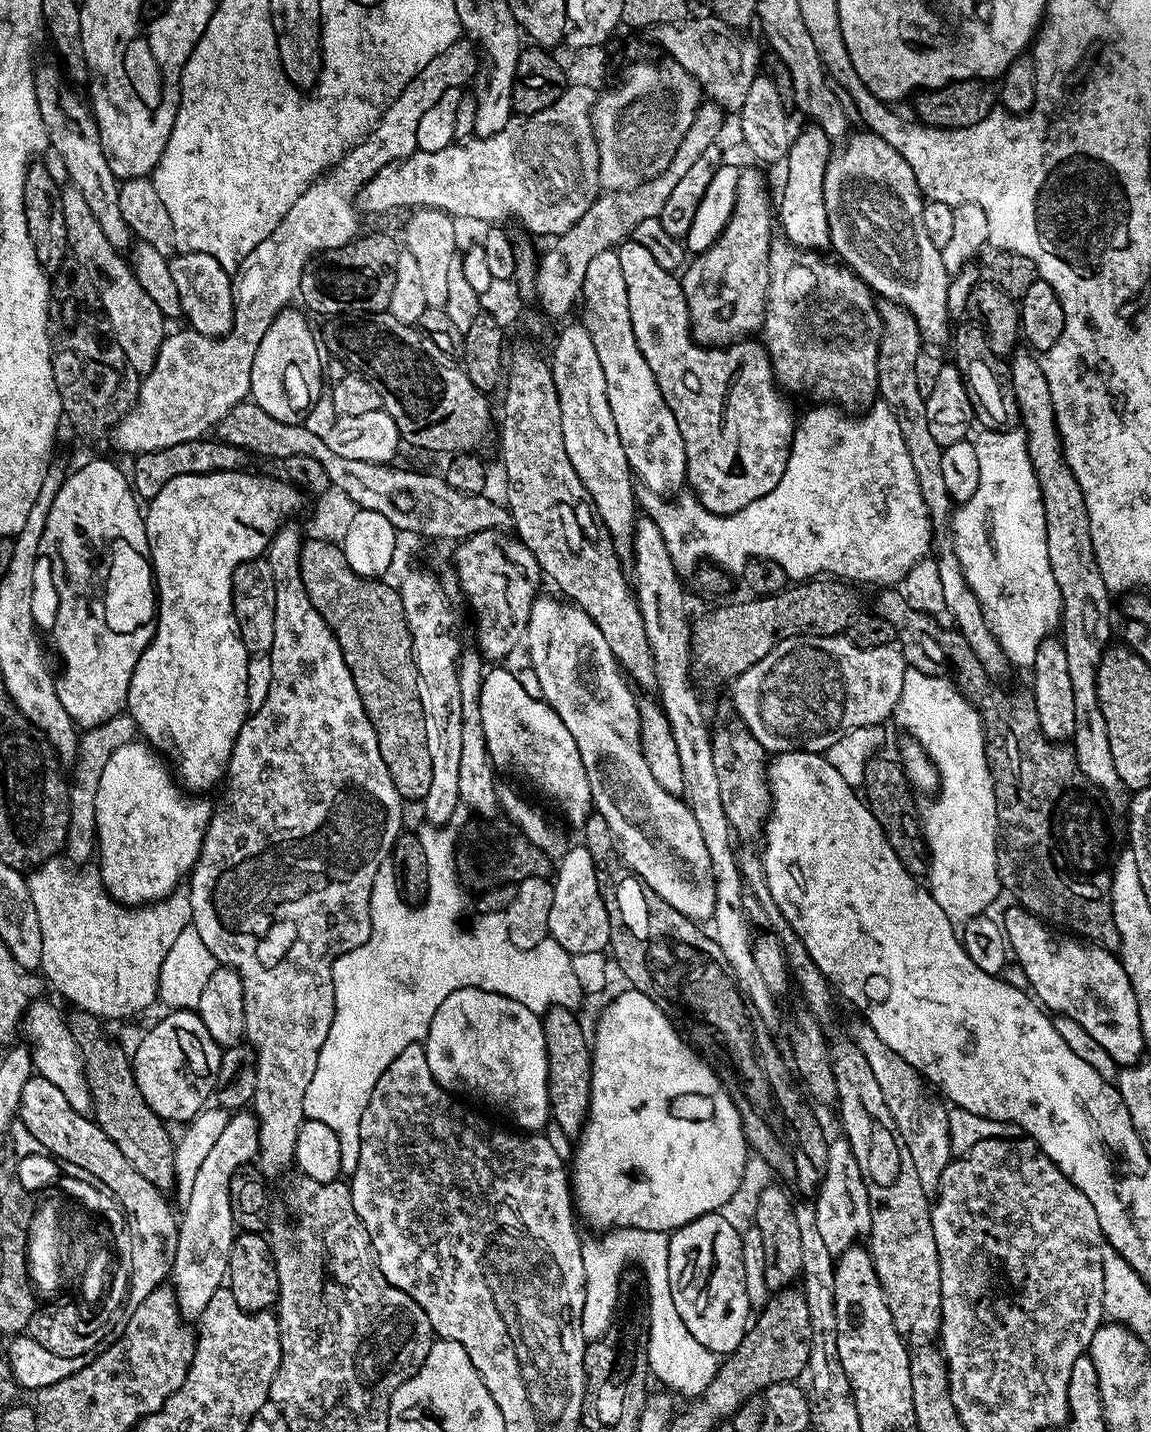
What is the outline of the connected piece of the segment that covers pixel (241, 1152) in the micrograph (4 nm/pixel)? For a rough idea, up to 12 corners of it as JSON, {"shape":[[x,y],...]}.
{"shape":[[235,1111],[178,1220],[170,1287],[201,1317],[227,1279],[238,1230],[230,1178],[259,1155],[254,1112]]}

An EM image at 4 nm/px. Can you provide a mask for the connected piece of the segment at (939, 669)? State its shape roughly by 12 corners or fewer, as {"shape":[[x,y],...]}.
{"shape":[[884,586],[905,665],[980,711],[1001,889],[1115,949],[1122,824],[1031,695]]}

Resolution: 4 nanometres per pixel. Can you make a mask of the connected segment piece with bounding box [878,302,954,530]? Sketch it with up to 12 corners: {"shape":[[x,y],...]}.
{"shape":[[899,304],[879,305],[879,399],[898,418],[933,529],[954,501],[943,447],[914,379],[920,328]]}

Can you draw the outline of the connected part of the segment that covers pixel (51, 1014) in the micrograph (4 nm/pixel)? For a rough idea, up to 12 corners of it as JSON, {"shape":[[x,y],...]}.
{"shape":[[47,998],[28,1006],[32,1067],[74,1110],[91,1113],[84,1059]]}

